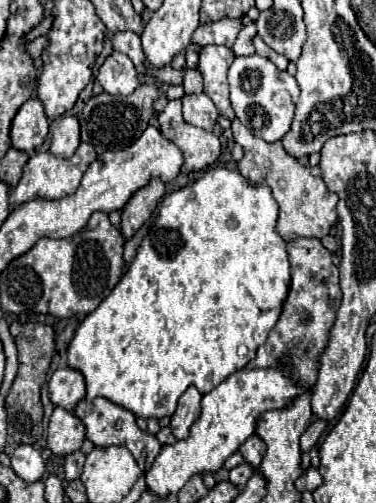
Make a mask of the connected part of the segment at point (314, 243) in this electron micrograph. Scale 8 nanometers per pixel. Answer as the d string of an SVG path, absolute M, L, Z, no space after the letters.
M299 238L287 242L289 262L291 262L291 290L283 304L279 322L269 332L267 342L257 350L255 360L247 368L265 368L275 366L283 354L293 356L293 378L303 386L313 386L319 370L319 352L323 352L329 336L329 328L335 320L339 308L341 290L339 290L339 270L331 260L331 252L317 238Z

